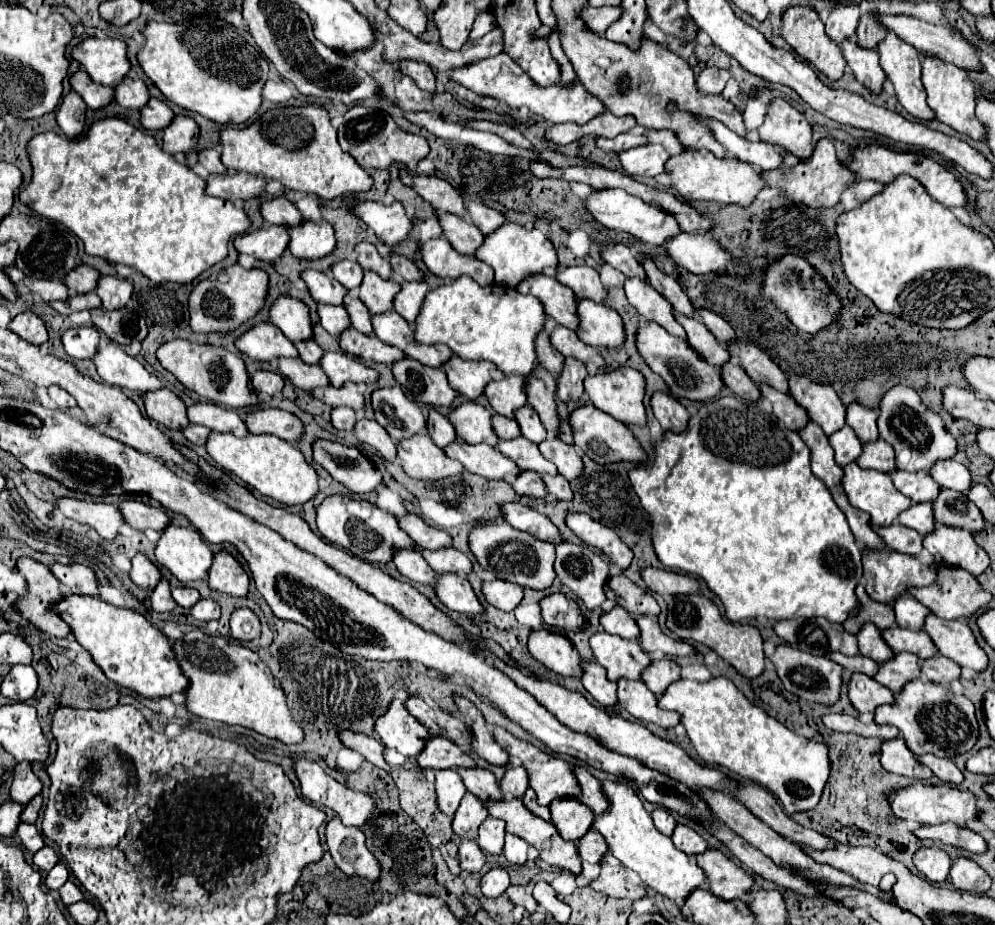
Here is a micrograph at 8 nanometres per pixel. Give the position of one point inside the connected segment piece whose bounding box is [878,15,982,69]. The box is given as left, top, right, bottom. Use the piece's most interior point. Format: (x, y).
(934, 40)

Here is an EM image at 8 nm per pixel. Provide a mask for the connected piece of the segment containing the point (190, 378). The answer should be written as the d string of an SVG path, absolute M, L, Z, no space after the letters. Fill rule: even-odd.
M176 339L170 343L164 343L156 353L160 365L170 371L186 389L198 393L200 397L226 405L230 409L242 409L252 407L258 403L254 389L250 387L250 379L244 367L244 361L240 355L226 351L224 347L208 347L208 345L196 345L184 339Z

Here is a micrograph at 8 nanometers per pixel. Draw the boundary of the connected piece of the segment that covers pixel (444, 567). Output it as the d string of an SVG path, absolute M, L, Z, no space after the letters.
M446 547L446 549L438 549L438 551L422 551L424 559L428 561L428 565L438 573L438 575L444 575L444 573L458 573L462 577L468 577L472 573L472 563L470 559L460 553L458 549L454 547Z

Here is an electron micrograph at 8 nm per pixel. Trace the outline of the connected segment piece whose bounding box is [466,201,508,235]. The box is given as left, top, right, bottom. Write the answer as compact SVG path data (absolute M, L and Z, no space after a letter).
M470 201L470 203L466 205L466 209L468 209L468 219L470 219L484 235L494 233L494 231L500 229L504 223L508 223L508 219L506 219L504 213L492 209L492 207L486 207L486 205L482 205L482 203Z

